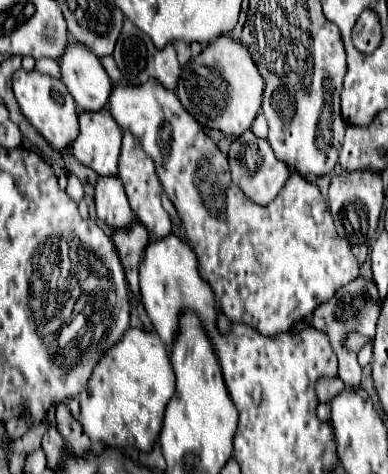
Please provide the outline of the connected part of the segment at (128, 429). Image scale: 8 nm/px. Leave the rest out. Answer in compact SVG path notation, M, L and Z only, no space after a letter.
M130 328L122 340L98 360L86 388L78 394L78 422L96 448L138 446L138 450L150 452L162 426L166 400L170 400L172 394L174 374L160 336L156 332Z

